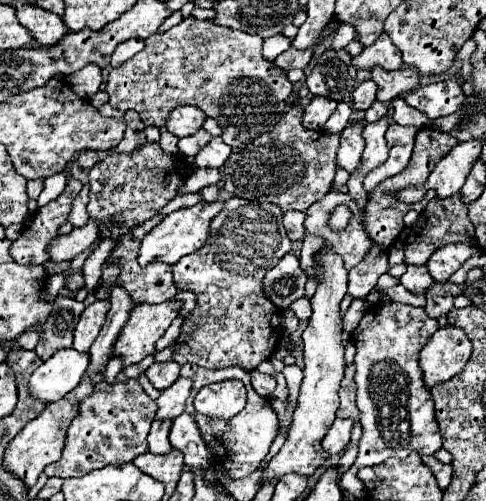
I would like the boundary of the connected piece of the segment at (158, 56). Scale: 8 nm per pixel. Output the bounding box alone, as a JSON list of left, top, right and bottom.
[108,18,292,148]

